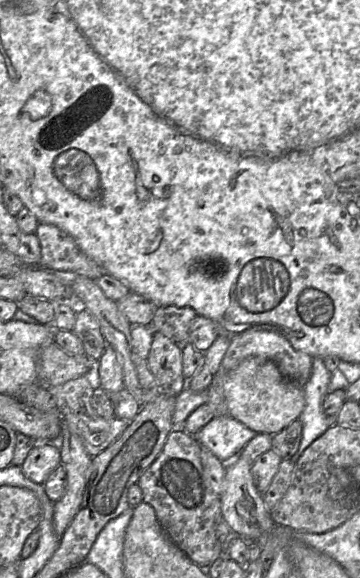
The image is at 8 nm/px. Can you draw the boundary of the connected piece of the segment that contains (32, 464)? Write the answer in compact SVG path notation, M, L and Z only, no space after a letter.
M38 442L21 465L26 477L43 484L50 473L61 464L60 449L54 442Z

